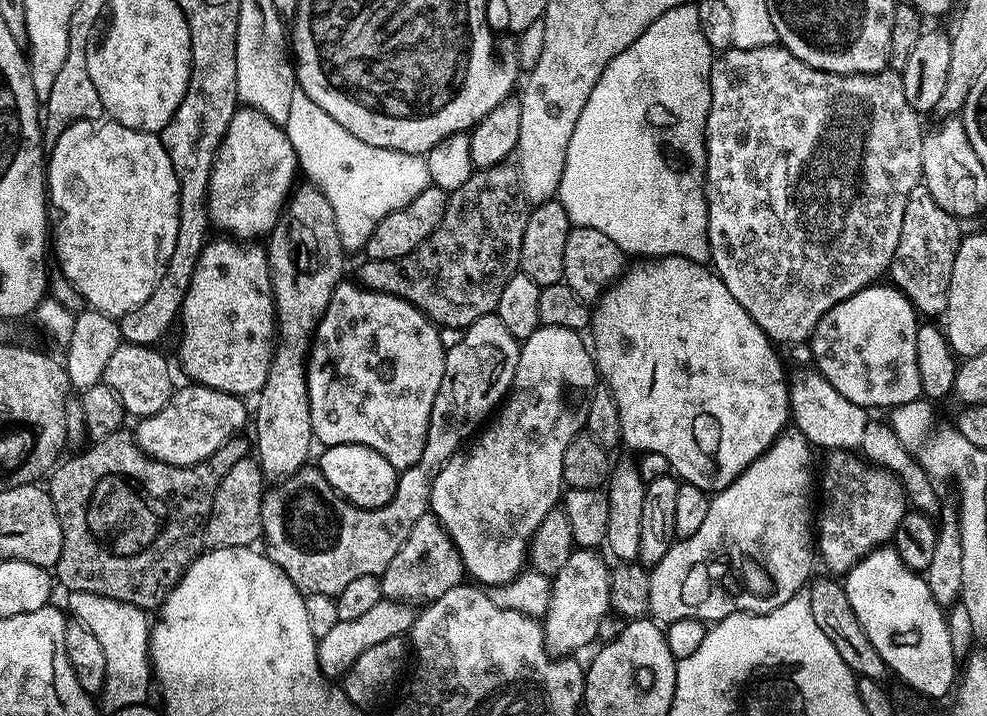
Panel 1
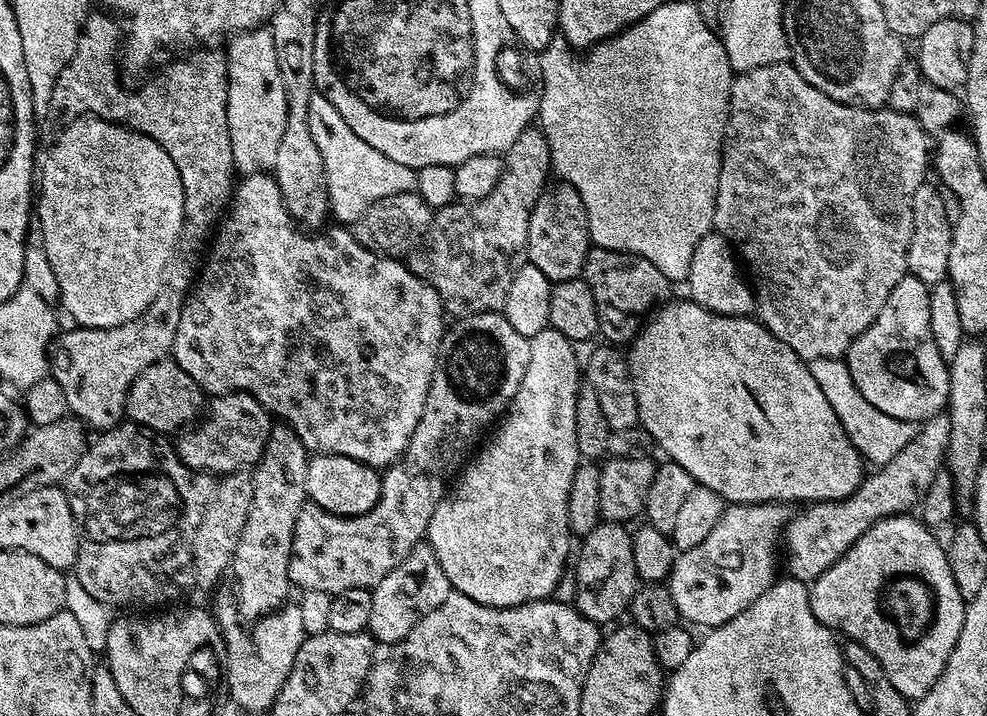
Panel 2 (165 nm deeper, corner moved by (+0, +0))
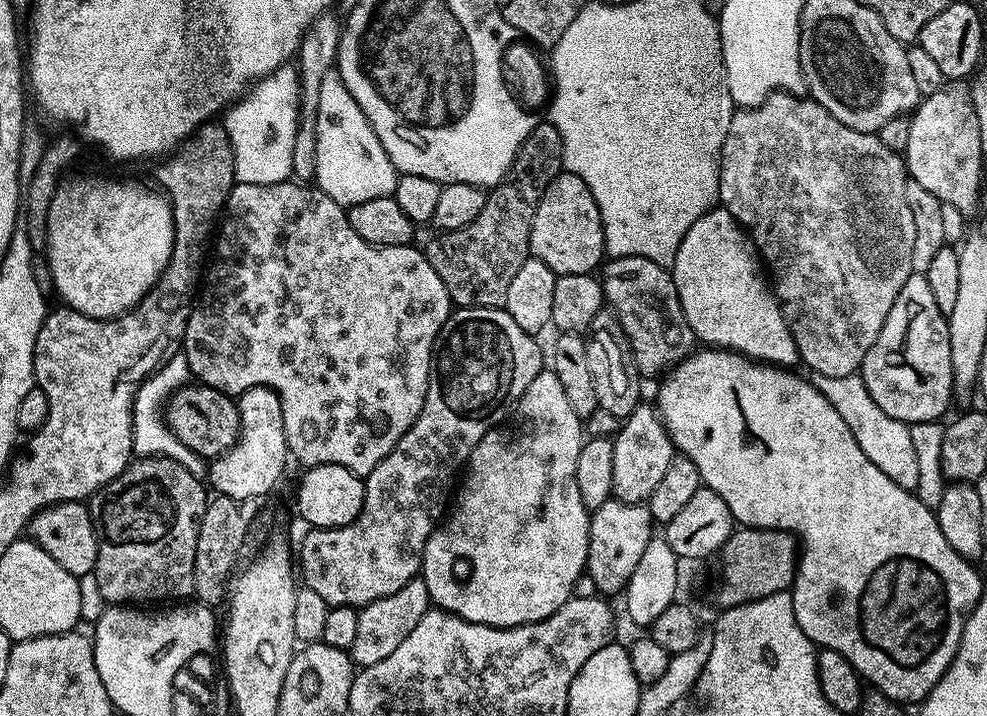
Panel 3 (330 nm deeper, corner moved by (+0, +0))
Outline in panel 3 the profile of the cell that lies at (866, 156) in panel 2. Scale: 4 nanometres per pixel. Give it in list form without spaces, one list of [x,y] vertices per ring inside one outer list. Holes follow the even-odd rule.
[[[772,92],[765,100],[759,101],[755,106],[744,106],[741,110],[733,111],[730,118],[730,130],[726,134],[726,142],[722,146],[722,154],[720,155],[720,199],[719,203],[737,220],[741,228],[748,233],[748,239],[752,241],[756,251],[762,261],[763,267],[766,269],[767,275],[770,277],[771,287],[774,289],[776,301],[780,304],[782,318],[786,322],[786,326],[790,330],[790,334],[796,343],[796,355],[808,368],[813,368],[816,376],[829,376],[830,378],[842,378],[843,376],[851,376],[857,373],[860,368],[861,361],[864,360],[866,354],[870,350],[870,346],[874,344],[880,330],[882,322],[886,320],[886,314],[890,312],[890,306],[894,306],[894,298],[898,298],[898,290],[902,290],[902,286],[906,282],[906,278],[913,275],[912,270],[912,251],[914,250],[914,214],[910,214],[910,206],[906,206],[906,182],[909,175],[905,169],[905,157],[894,150],[886,150],[886,146],[882,146],[879,135],[875,132],[859,132],[850,126],[846,126],[842,122],[838,122],[838,118],[834,118],[834,114],[830,114],[830,110],[826,110],[819,102],[811,98],[805,98],[800,94],[791,92]]]

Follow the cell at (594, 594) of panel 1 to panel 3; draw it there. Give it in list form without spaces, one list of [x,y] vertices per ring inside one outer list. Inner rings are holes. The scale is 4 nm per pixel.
[[[610,498],[594,509],[588,521],[586,575],[593,580],[597,593],[623,593],[630,582],[630,574],[634,574],[634,566],[638,566],[642,550],[646,550],[653,543],[652,528],[654,529],[654,521],[644,504],[627,504]]]

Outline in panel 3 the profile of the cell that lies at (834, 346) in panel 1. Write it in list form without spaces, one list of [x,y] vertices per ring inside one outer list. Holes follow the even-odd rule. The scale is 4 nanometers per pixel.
[[[922,274],[908,276],[858,371],[863,391],[899,423],[911,426],[939,421],[948,408],[954,385],[947,324],[945,313],[940,311],[938,302],[934,302],[928,279]]]

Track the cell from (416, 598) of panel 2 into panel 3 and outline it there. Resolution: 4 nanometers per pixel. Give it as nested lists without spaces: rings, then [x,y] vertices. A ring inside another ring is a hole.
[[[423,578],[406,582],[402,590],[364,605],[359,609],[358,630],[354,637],[354,646],[350,649],[353,665],[369,668],[374,666],[374,662],[382,662],[382,658],[387,658],[405,640],[406,634],[410,634],[410,630],[414,630],[414,626],[422,622],[422,614],[426,614],[429,607],[428,591]]]

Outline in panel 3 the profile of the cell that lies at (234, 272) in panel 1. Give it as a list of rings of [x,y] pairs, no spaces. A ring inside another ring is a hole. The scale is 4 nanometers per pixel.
[[[285,182],[282,184],[271,184],[270,186],[233,183],[230,194],[228,195],[228,201],[224,203],[224,211],[222,213],[222,219],[218,224],[218,231],[214,236],[214,243],[210,248],[210,259],[207,261],[206,271],[202,276],[202,287],[199,289],[198,299],[195,301],[192,311],[188,313],[182,354],[188,363],[189,373],[191,373],[197,381],[201,384],[208,385],[210,388],[216,388],[220,392],[239,394],[245,392],[247,388],[269,388],[270,390],[274,390],[278,394],[280,405],[282,406],[282,426],[286,430],[288,451],[291,459],[295,461],[295,463],[297,460],[298,463],[304,464],[303,466],[307,466],[308,468],[313,468],[319,464],[337,464],[338,466],[346,466],[346,470],[350,470],[355,476],[366,478],[370,474],[370,470],[374,470],[374,466],[378,466],[378,462],[382,462],[382,458],[386,458],[386,454],[390,454],[390,450],[394,450],[394,446],[402,438],[402,434],[406,434],[406,430],[410,430],[410,426],[414,426],[414,422],[426,402],[428,375],[430,374],[430,366],[432,365],[432,347],[436,341],[436,336],[442,330],[442,326],[448,320],[448,314],[453,311],[453,308],[452,299],[446,290],[446,286],[442,282],[442,278],[438,278],[434,266],[430,266],[427,255],[425,255],[421,249],[419,252],[416,246],[412,244],[386,246],[385,248],[374,244],[367,244],[365,240],[358,238],[358,234],[354,234],[354,230],[348,221],[348,213],[345,205],[334,202],[334,198],[330,198],[325,192],[321,192],[319,188],[315,186],[305,186],[300,182]]]

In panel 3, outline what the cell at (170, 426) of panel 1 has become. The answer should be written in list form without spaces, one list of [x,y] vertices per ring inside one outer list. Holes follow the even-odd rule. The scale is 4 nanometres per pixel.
[[[247,388],[245,392],[239,393],[238,403],[240,405],[240,439],[229,452],[215,457],[207,465],[206,480],[211,491],[219,494],[225,500],[256,500],[267,492],[276,488],[276,483],[284,476],[284,467],[290,464],[290,453],[286,442],[286,430],[282,426],[282,406],[278,394],[269,388]]]

